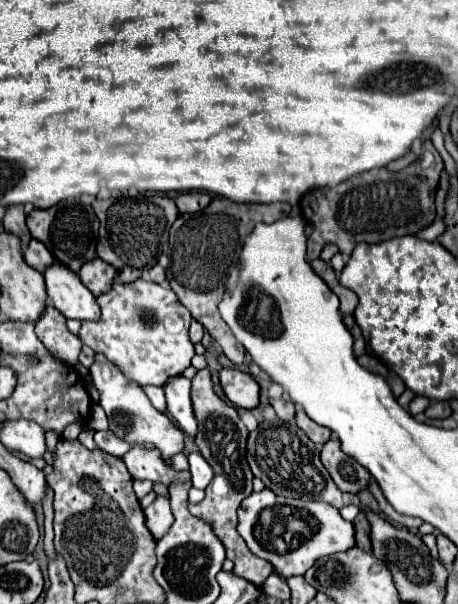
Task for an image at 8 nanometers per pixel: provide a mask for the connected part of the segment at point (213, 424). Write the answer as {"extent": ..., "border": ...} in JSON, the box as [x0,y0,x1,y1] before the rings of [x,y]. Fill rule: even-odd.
{"extent":[188,369,273,587],"border":[[[201,369],[197,371],[197,375],[193,377],[193,411],[195,417],[199,421],[199,433],[197,433],[197,447],[199,451],[205,455],[205,459],[211,463],[215,477],[207,487],[207,495],[201,503],[197,505],[189,504],[188,509],[191,515],[207,521],[217,537],[223,541],[225,549],[227,549],[227,559],[231,559],[235,563],[233,573],[239,577],[245,577],[247,581],[251,581],[253,585],[261,587],[263,581],[273,573],[273,567],[269,565],[269,561],[255,557],[253,553],[249,553],[249,547],[245,545],[243,537],[237,533],[237,509],[239,503],[253,491],[253,473],[247,465],[247,427],[243,425],[237,409],[233,405],[227,405],[223,399],[219,399],[213,391],[213,381],[211,381],[211,373],[209,369]]]}

